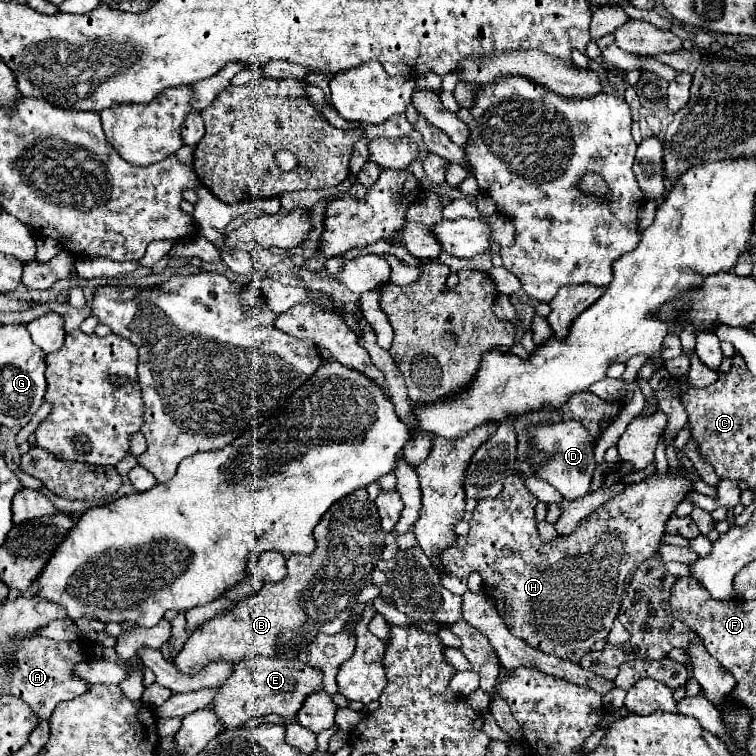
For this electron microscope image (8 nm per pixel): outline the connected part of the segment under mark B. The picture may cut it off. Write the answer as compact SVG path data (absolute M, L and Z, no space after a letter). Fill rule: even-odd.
M366 490L344 496L334 510L336 516L324 514L316 526L316 550L310 556L292 554L286 562L288 574L278 584L264 588L238 602L226 616L208 620L192 632L180 650L180 672L194 676L210 662L240 662L252 656L296 658L298 648L306 648L318 632L340 632L348 622L358 594L370 584L372 570L384 548L384 532L376 504L366 498Z

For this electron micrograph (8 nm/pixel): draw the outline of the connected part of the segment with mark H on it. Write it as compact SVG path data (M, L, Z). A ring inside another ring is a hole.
M668 468L664 474L656 472L638 484L626 486L616 498L608 500L588 518L584 518L570 536L556 536L550 542L542 542L538 538L535 519L538 499L526 490L524 478L512 474L506 478L500 496L478 500L470 520L470 534L460 536L458 542L440 556L444 572L456 578L468 578L472 570L478 570L484 580L486 594L496 602L502 620L508 620L508 628L516 638L522 638L544 654L554 654L562 660L576 662L586 652L596 650L598 644L602 646L606 642L624 600L626 586L636 568L658 552L666 520L686 498L686 494L692 492L694 482L690 474L686 468L680 470L682 474L674 474L674 470Z

